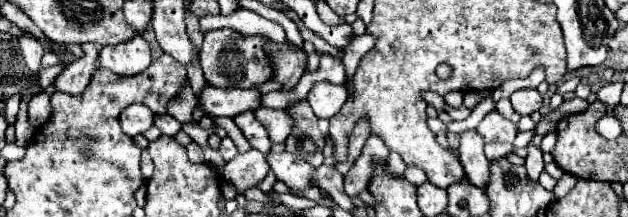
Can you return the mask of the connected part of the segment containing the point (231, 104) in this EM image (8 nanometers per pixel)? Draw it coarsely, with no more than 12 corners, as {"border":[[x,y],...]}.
{"border":[[205,86],[199,102],[215,116],[235,118],[261,108],[259,90]]}

